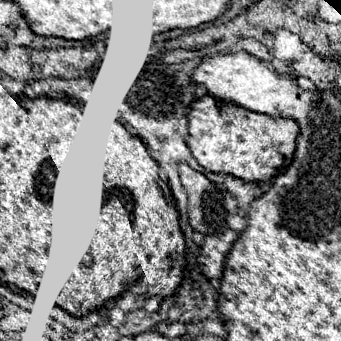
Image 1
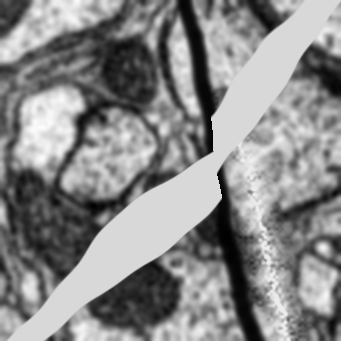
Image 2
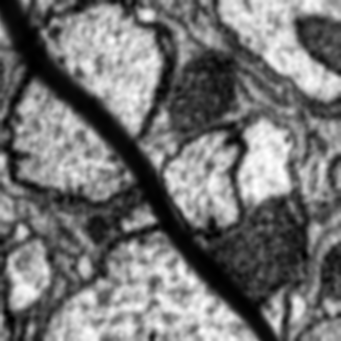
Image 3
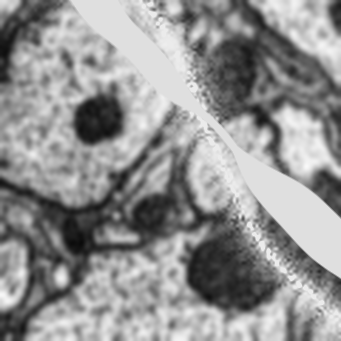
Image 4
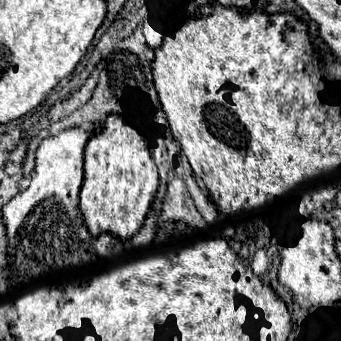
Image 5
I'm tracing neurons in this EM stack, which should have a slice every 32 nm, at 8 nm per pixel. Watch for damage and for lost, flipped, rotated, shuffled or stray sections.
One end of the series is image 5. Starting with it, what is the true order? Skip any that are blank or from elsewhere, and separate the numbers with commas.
5, 4, 3, 2, 1

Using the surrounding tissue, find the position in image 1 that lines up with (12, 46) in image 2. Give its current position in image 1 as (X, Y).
(206, 5)

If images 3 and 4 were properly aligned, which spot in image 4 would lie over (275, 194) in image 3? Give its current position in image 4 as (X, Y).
(325, 172)

